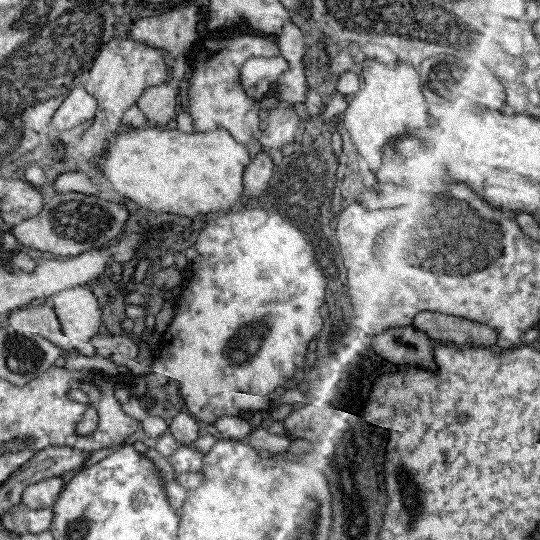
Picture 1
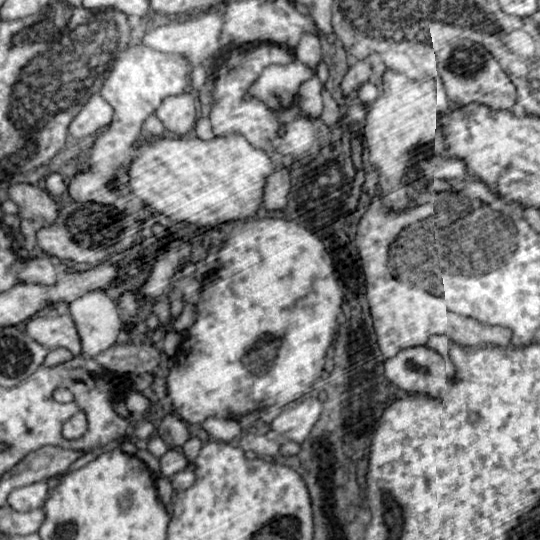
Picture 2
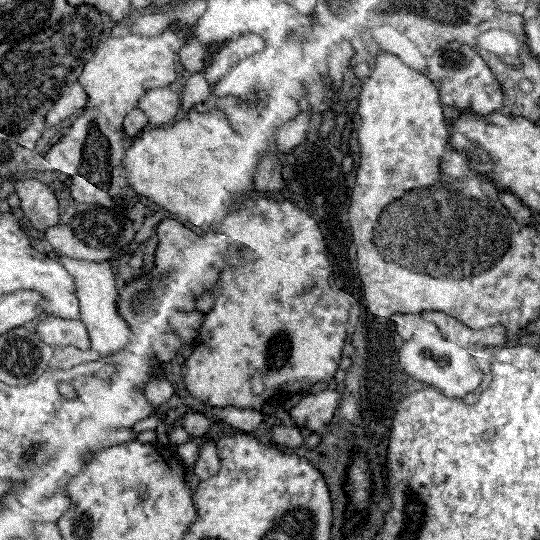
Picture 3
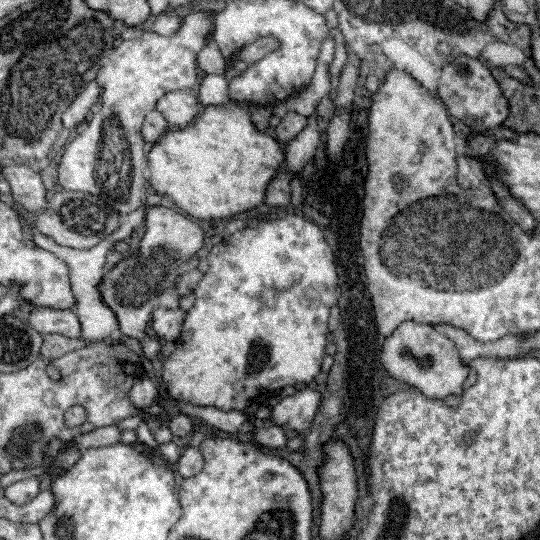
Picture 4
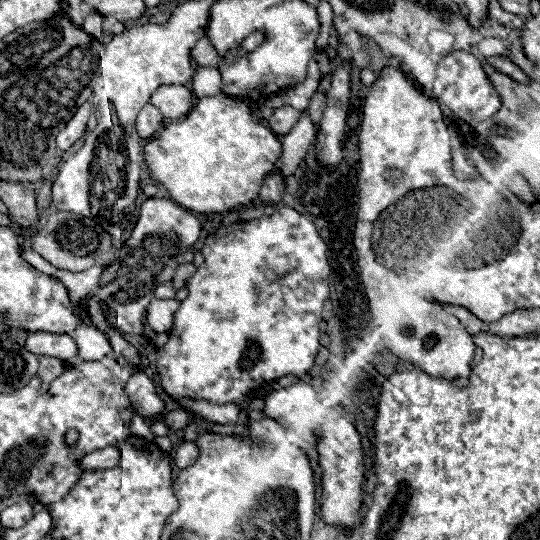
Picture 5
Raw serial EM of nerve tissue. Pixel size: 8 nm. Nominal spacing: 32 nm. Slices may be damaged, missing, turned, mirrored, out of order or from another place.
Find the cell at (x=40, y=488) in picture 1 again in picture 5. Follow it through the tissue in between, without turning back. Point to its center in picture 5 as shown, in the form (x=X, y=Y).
(x=15, y=516)

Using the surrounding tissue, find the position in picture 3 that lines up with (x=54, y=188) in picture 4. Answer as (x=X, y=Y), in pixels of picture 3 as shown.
(x=63, y=200)

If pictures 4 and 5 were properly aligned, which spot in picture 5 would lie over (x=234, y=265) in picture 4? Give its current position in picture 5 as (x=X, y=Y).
(x=228, y=257)

